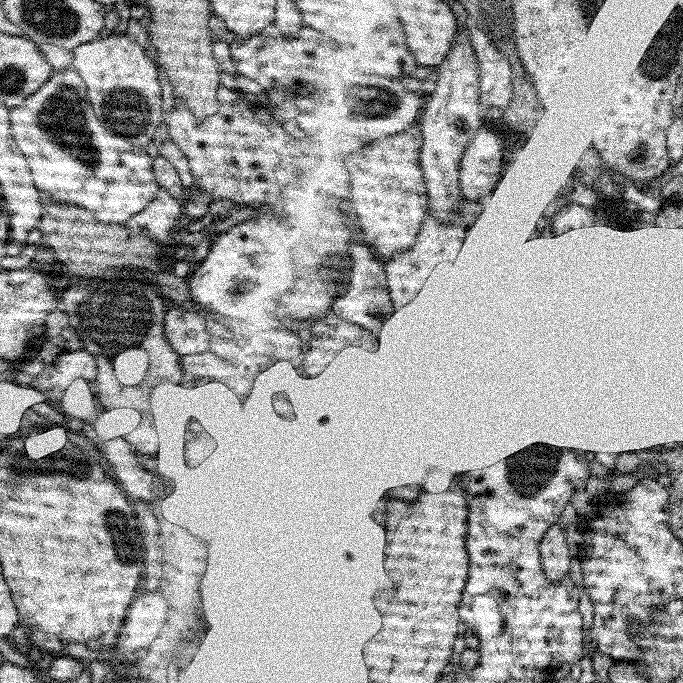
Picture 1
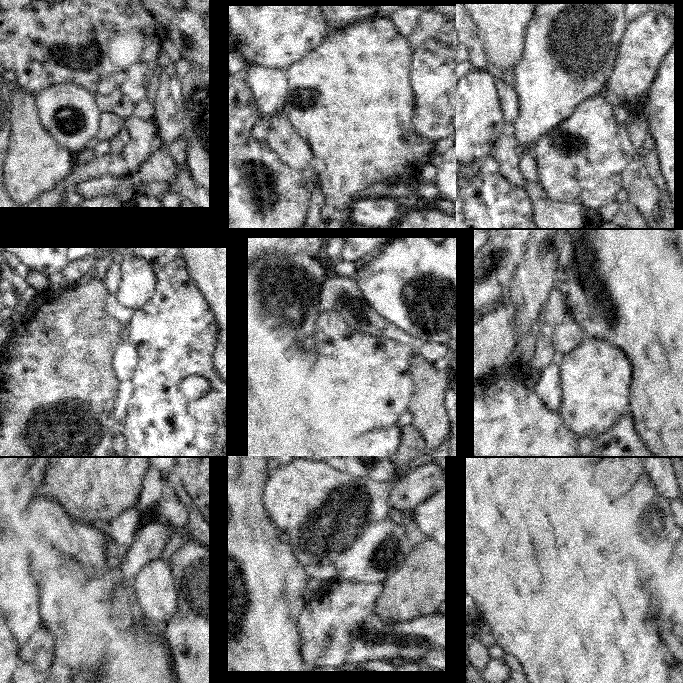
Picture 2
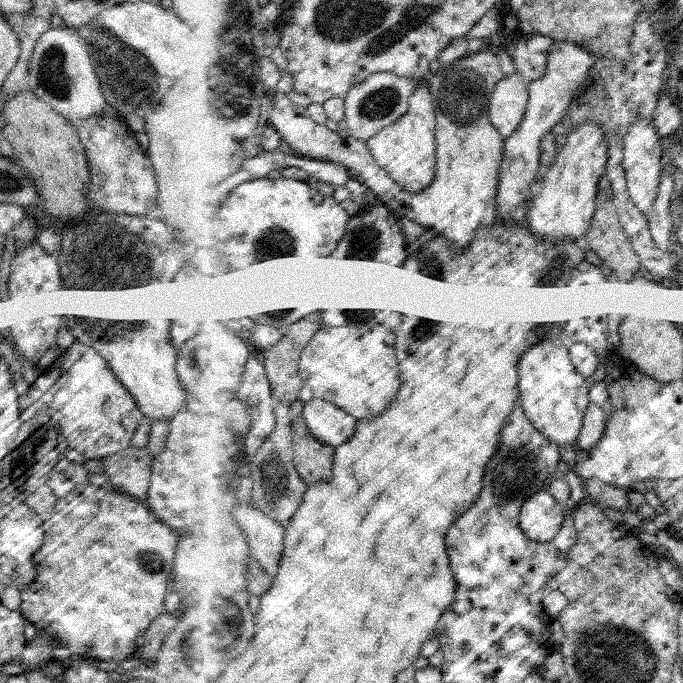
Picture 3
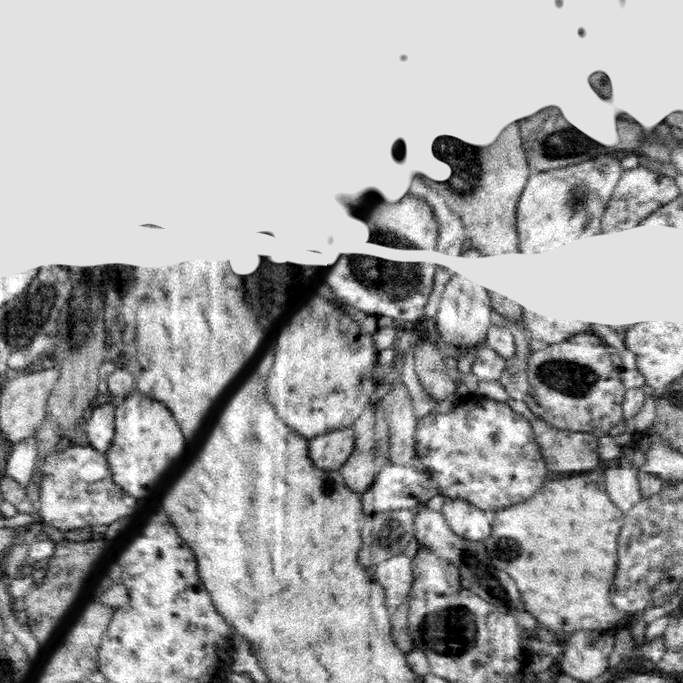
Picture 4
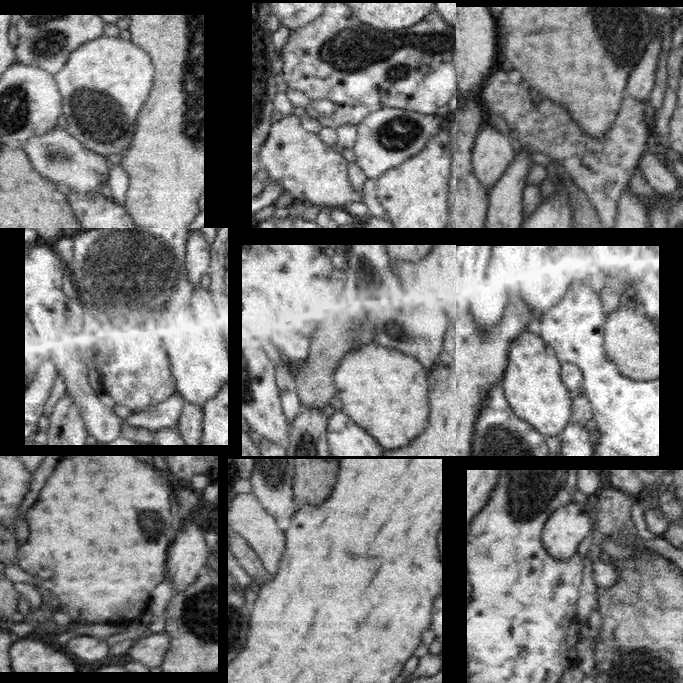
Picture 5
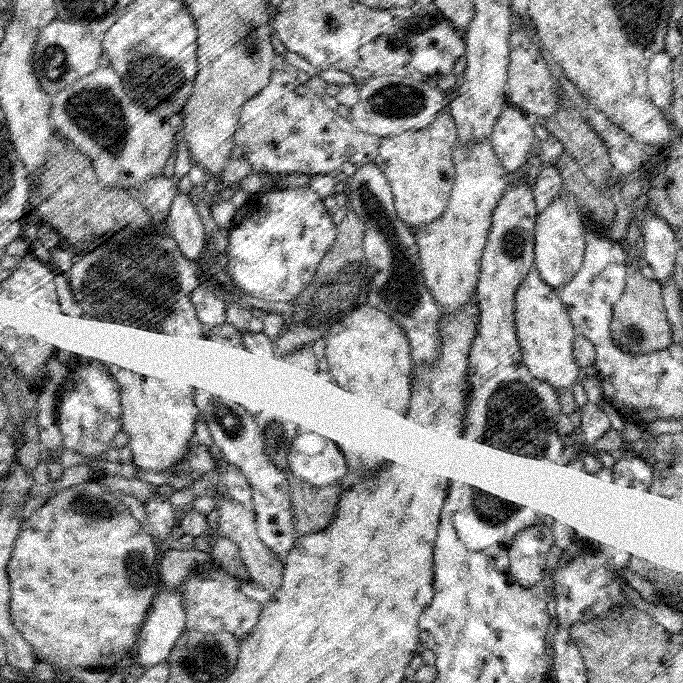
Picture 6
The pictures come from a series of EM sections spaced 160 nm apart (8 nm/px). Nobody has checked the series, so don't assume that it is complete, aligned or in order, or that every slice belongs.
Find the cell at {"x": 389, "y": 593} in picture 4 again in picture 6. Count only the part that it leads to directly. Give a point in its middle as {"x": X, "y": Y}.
{"x": 265, "y": 567}

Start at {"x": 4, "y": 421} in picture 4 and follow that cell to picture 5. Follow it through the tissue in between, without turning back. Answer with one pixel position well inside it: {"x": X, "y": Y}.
{"x": 631, "y": 342}

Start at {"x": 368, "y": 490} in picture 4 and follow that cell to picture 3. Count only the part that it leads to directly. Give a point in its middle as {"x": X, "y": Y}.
{"x": 256, "y": 391}

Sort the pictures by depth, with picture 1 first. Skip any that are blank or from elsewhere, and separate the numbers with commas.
1, 6, 5, 3, 2, 4

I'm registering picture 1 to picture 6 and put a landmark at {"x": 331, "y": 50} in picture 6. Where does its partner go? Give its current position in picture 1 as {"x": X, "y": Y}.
{"x": 292, "y": 73}

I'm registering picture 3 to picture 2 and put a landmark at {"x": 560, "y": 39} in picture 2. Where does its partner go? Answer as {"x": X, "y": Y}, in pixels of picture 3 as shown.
{"x": 118, "y": 254}

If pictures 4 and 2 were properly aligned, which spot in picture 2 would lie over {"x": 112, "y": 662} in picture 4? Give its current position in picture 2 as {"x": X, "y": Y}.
{"x": 121, "y": 445}

